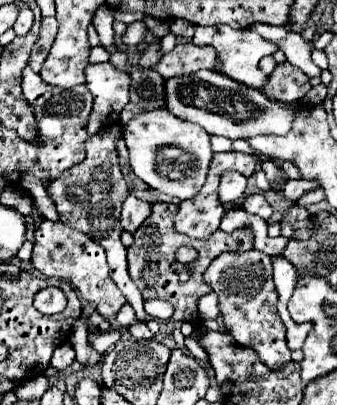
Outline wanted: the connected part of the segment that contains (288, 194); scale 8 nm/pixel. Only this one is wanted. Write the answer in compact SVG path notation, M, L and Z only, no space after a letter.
M299 179L299 181L289 181L285 187L283 187L283 197L285 199L291 199L293 203L299 199L299 197L303 197L305 193L309 193L309 191L313 191L313 189L319 189L321 185L317 183L317 181L303 181L303 179Z

